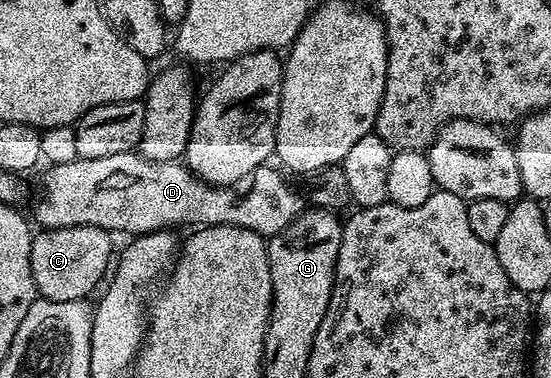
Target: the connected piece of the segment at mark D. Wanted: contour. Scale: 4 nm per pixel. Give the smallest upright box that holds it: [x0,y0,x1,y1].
[34,150,304,237]

